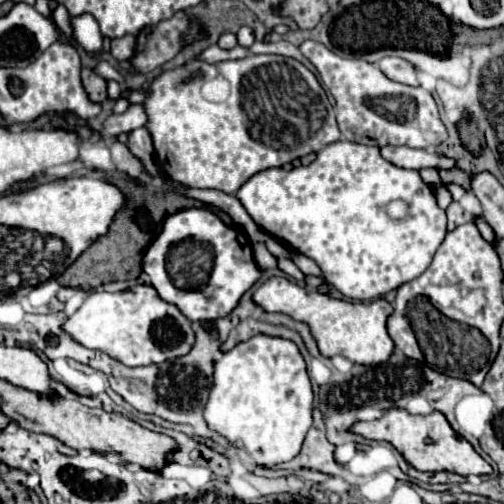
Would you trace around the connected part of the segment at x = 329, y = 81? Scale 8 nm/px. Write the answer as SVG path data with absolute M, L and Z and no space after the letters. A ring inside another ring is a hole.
M311 39L303 41L299 51L313 63L323 87L333 95L337 125L343 139L375 147L407 145L417 149L433 149L447 139L435 99L425 89L395 83L387 79L375 63L339 57Z

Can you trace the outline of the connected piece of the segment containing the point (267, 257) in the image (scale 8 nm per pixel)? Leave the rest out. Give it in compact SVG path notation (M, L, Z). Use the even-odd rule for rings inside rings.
M263 243L253 245L253 255L255 255L255 261L261 269L275 269L277 267L277 259L267 251L267 247Z

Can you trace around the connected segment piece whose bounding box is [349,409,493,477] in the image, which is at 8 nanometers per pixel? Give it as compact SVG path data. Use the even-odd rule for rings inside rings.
M389 409L381 419L367 421L367 423L355 423L349 431L365 439L393 443L393 447L403 455L403 459L417 471L431 471L431 473L451 471L463 477L487 475L493 471L491 465L471 447L471 443L459 437L451 429L445 415L441 415L439 411L433 411L429 415L411 415L405 409Z

